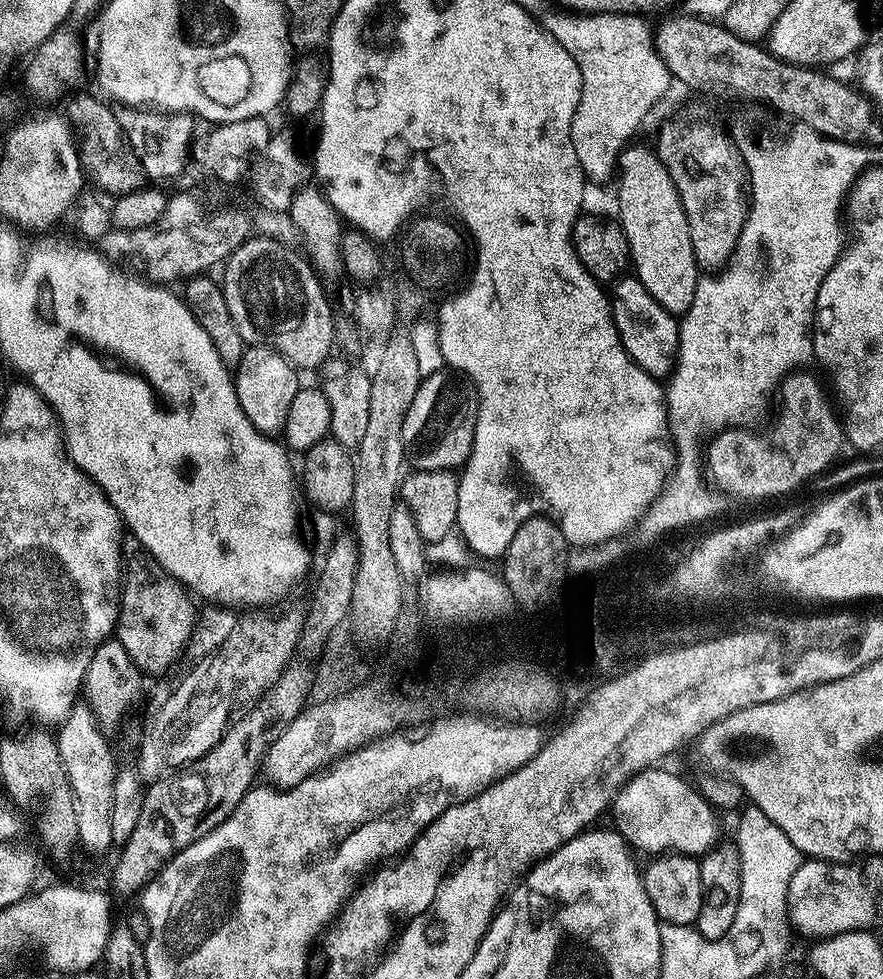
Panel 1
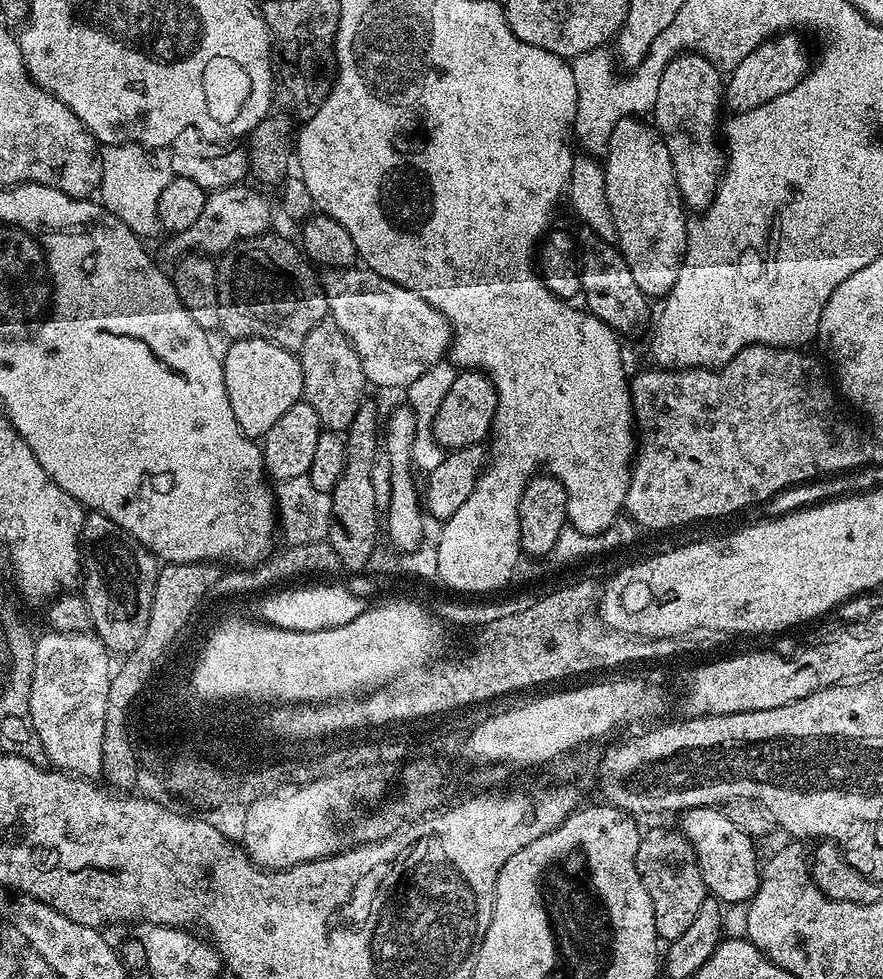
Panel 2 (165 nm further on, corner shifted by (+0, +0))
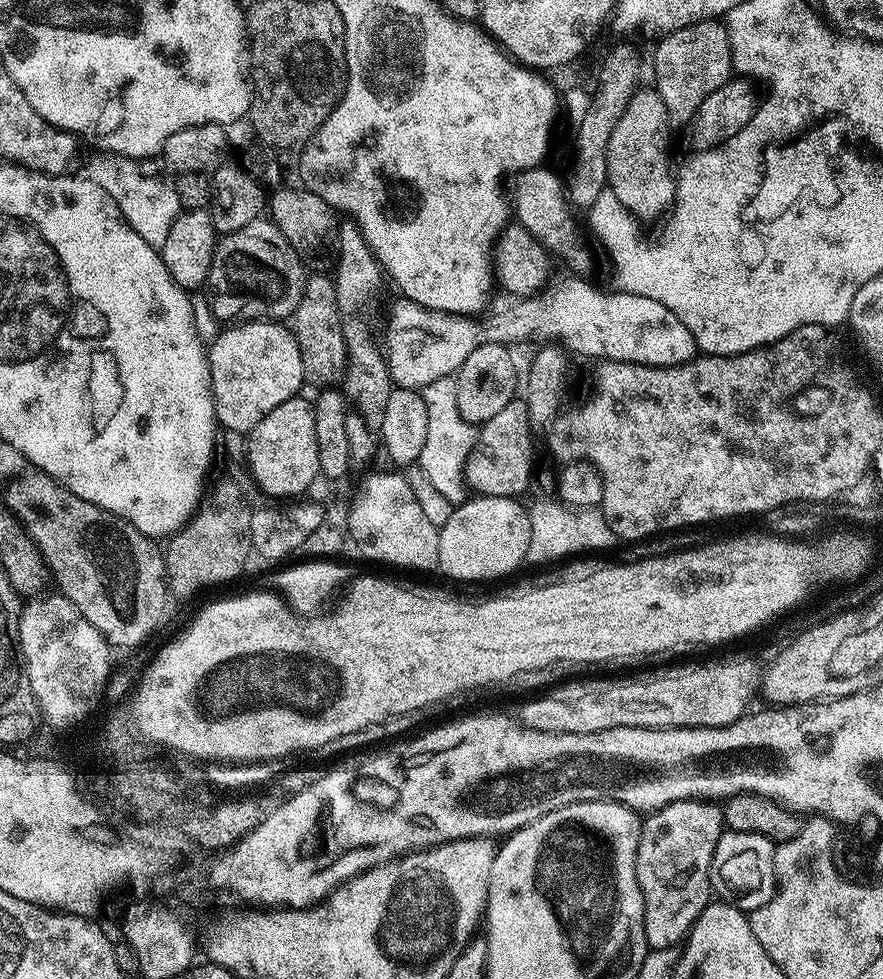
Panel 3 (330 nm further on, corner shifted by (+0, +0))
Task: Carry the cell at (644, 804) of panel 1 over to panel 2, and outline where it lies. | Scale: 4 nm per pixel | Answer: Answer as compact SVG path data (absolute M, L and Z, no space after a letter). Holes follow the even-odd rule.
M716 806L687 809L679 820L679 831L684 833L698 858L705 889L724 906L740 906L751 900L760 885L761 869L758 860L756 864L753 837L742 834L742 830L738 830L738 826L734 826Z

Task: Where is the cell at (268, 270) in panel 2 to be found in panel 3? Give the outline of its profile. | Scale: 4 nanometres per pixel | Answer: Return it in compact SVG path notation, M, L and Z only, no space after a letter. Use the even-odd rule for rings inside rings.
M261 218L250 222L250 226L242 226L242 230L227 233L217 243L210 266L206 292L210 297L212 312L217 321L271 320L273 322L284 322L291 317L302 298L305 279L306 269L300 260L300 255L294 250L294 246L290 246L290 242L286 242L282 230L278 230L278 226L274 226L271 219Z

